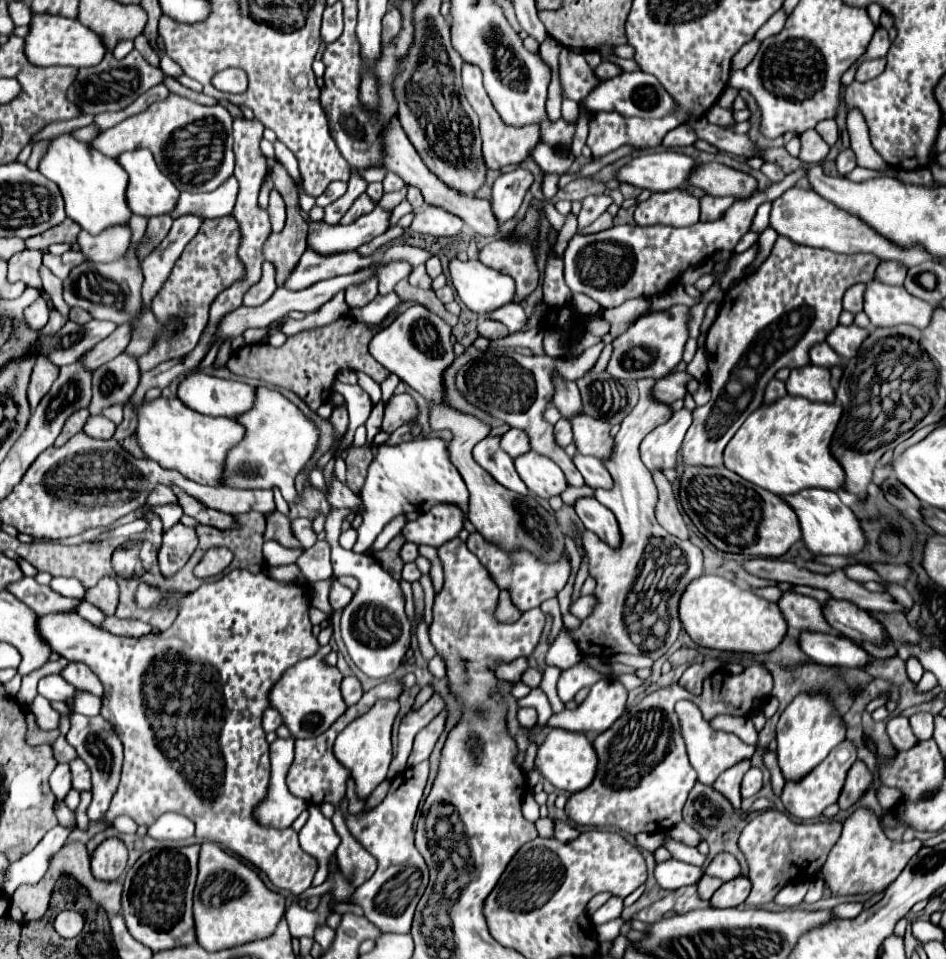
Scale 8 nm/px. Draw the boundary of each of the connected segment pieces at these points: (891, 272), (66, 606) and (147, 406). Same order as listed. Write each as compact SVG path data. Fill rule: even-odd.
M881 261L877 271L875 271L875 277L887 285L903 285L905 277L907 277L907 267L899 261Z
M23 577L7 589L13 593L19 601L27 603L37 615L47 615L47 613L57 613L57 611L75 611L79 599L67 599L61 597L59 593L53 593L47 585L39 585L31 577Z
M159 397L153 401L141 401L139 407L135 407L137 413L137 445L141 447L143 455L147 459L157 461L163 469L175 469L187 479L221 487L219 477L223 473L223 463L227 457L227 451L241 441L243 427L229 417L209 417L191 411L189 407L183 407L183 403L177 397Z

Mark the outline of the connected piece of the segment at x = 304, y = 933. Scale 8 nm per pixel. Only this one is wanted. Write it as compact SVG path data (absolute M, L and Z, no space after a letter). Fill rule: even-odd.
M325 895L325 899L321 901L321 905L315 911L308 911L300 905L298 896L295 896L291 903L289 903L287 911L285 911L291 937L295 937L295 939L313 937L315 925L325 923L325 919L329 917L329 901L331 901L331 897Z

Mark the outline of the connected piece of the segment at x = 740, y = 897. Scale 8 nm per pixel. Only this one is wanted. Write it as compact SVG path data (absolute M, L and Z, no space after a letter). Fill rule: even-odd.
M737 877L729 883L723 883L715 895L711 897L711 907L715 909L727 909L727 907L739 907L741 903L745 903L747 895L751 891L751 883L747 877Z

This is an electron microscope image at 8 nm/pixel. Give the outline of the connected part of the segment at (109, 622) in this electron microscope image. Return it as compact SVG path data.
M107 617L99 627L113 633L113 635L123 635L123 637L141 637L151 631L151 627L145 625L143 621L117 619L117 617Z

